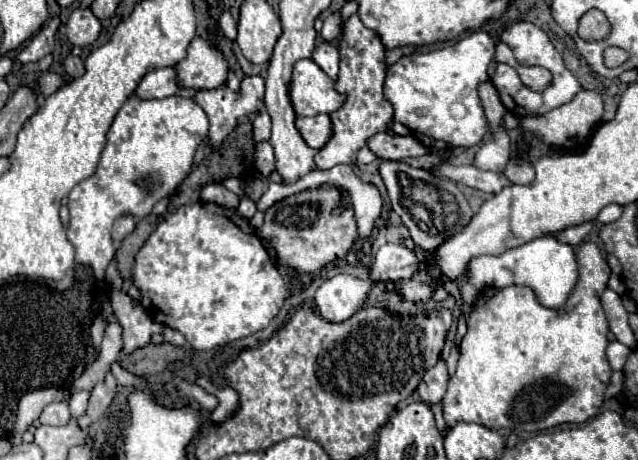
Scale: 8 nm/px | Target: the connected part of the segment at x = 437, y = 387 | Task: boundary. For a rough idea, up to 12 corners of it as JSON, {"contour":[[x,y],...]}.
{"contour":[[447,362],[429,368],[417,388],[427,404],[443,400],[449,386]]}

